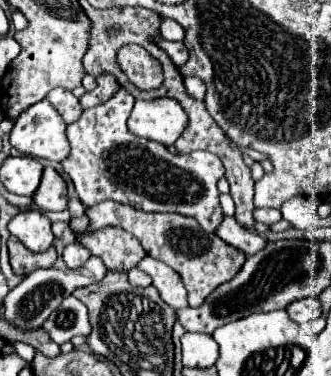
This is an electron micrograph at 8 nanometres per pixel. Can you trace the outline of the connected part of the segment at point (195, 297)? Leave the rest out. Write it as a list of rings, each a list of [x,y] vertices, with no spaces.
[[[110,200],[88,208],[86,214],[90,218],[90,228],[86,232],[104,228],[104,226],[122,226],[126,232],[134,234],[140,240],[148,256],[162,260],[164,264],[174,268],[188,290],[190,306],[200,306],[212,290],[232,280],[240,272],[242,264],[246,262],[246,254],[242,254],[238,248],[226,244],[216,234],[202,230],[194,218],[188,218],[182,214],[148,214]]]

